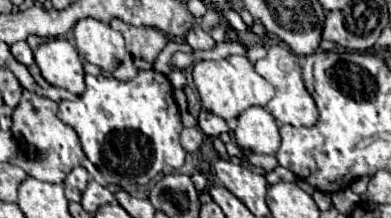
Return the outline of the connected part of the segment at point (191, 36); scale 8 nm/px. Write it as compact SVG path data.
M195 26L187 32L187 44L193 50L211 50L215 46L215 40L211 38L209 32L205 32L201 26Z

